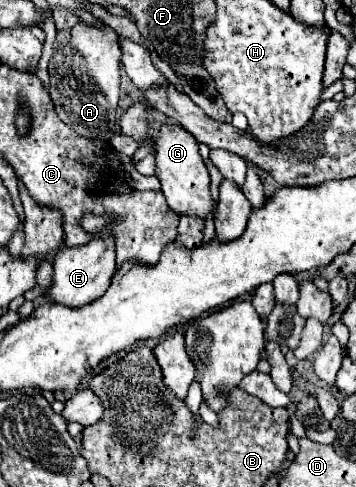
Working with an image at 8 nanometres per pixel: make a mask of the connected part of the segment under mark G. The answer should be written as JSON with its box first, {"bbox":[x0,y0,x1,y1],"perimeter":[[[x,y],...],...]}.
{"bbox":[154,124,216,218],"perimeter":[[[164,124],[158,132],[158,136],[154,138],[154,158],[156,158],[156,178],[162,184],[166,204],[174,212],[206,218],[216,208],[216,204],[212,202],[212,196],[210,196],[208,170],[198,152],[198,142],[190,132],[186,132],[178,124]]]}

